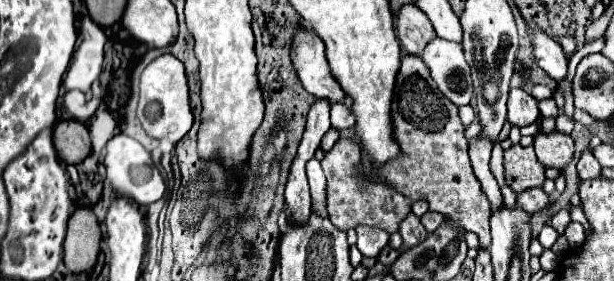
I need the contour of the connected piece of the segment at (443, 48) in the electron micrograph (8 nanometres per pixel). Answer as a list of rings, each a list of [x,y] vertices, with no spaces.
[[[434,38],[426,46],[422,60],[430,68],[432,78],[438,84],[438,90],[448,100],[452,100],[456,106],[470,104],[474,90],[470,78],[470,66],[464,60],[464,52],[458,42]]]

